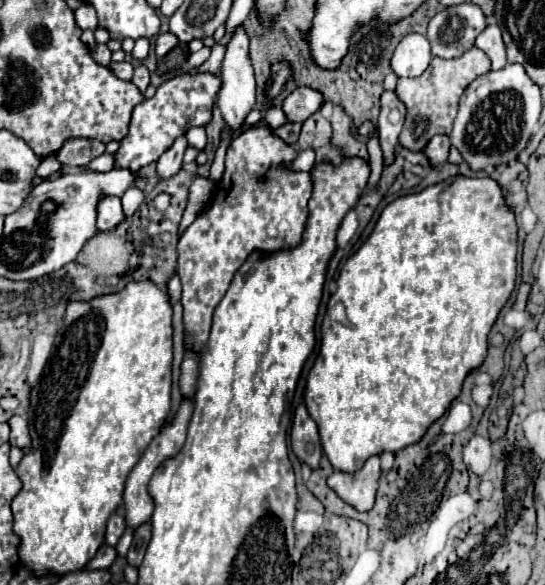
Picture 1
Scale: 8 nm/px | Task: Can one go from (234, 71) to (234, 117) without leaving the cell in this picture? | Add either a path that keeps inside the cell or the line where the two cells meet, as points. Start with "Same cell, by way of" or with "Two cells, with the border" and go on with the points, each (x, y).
Same cell, by way of (229, 112), (232, 117)

